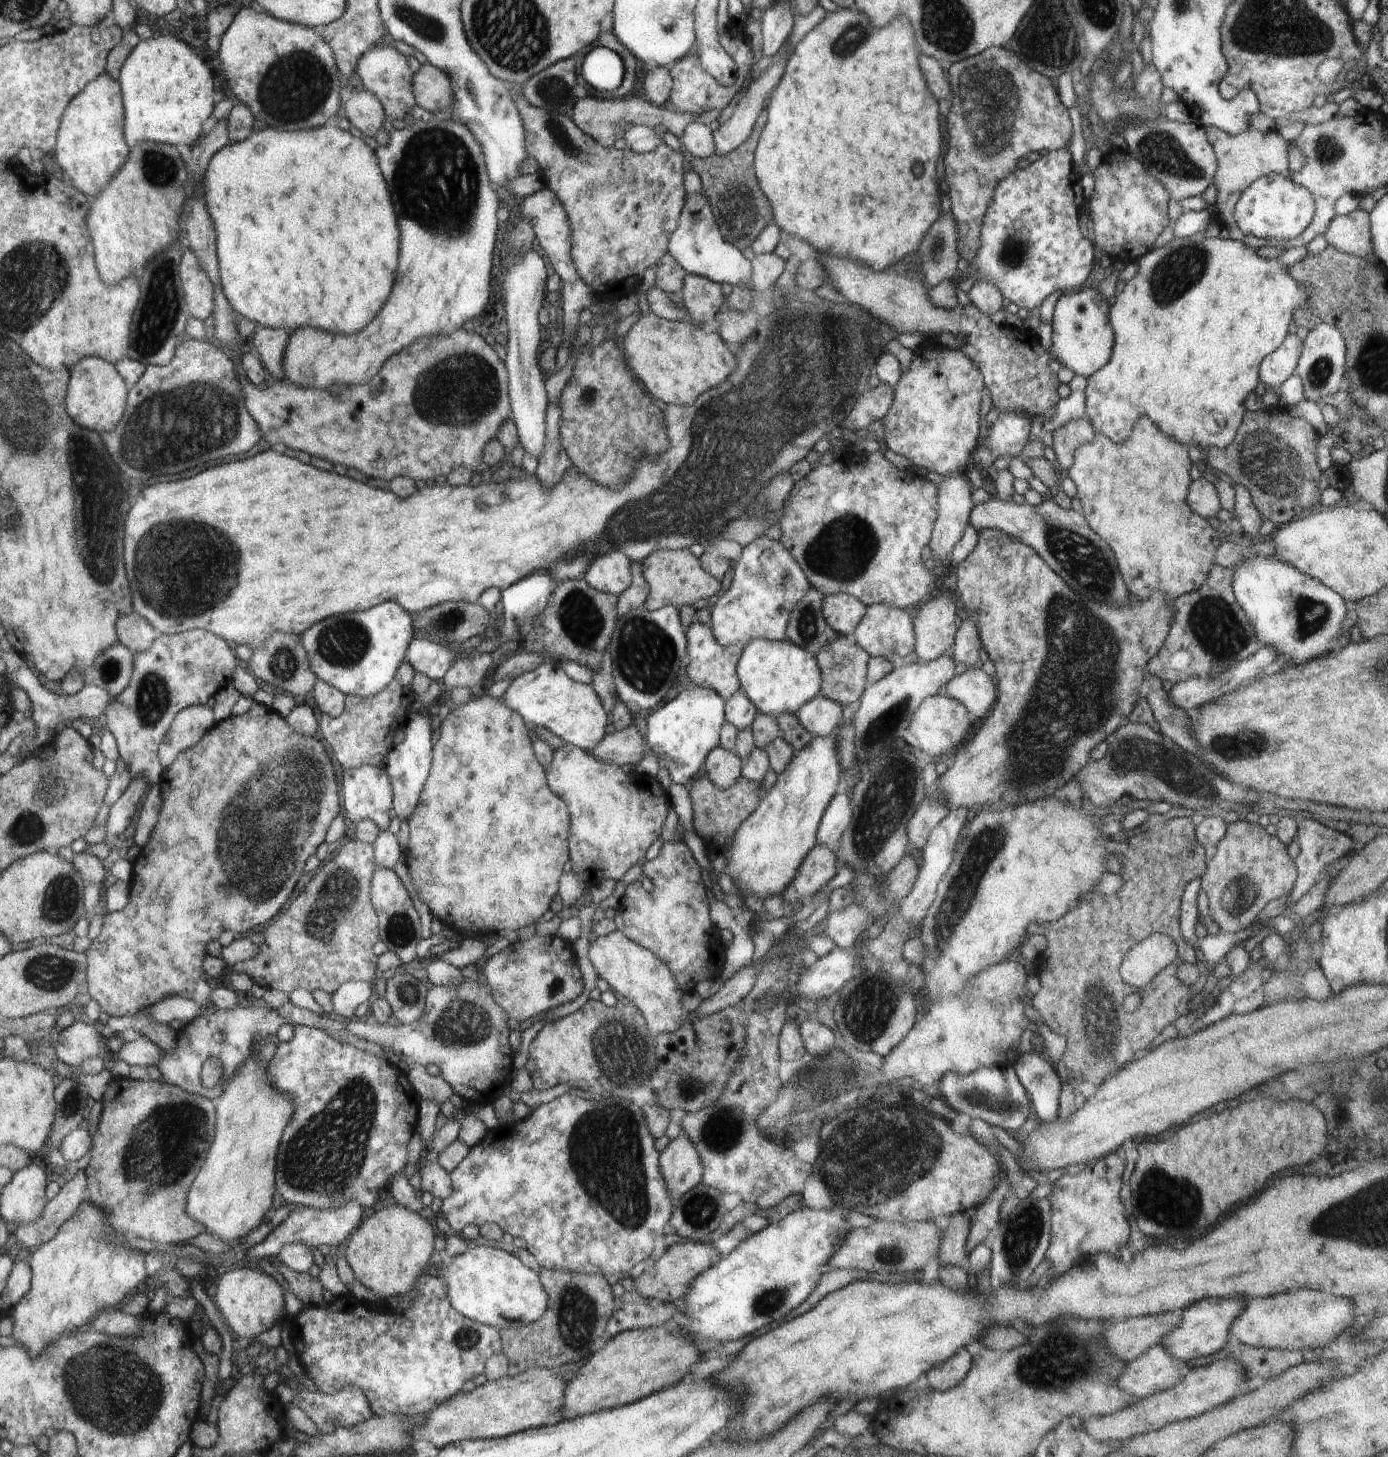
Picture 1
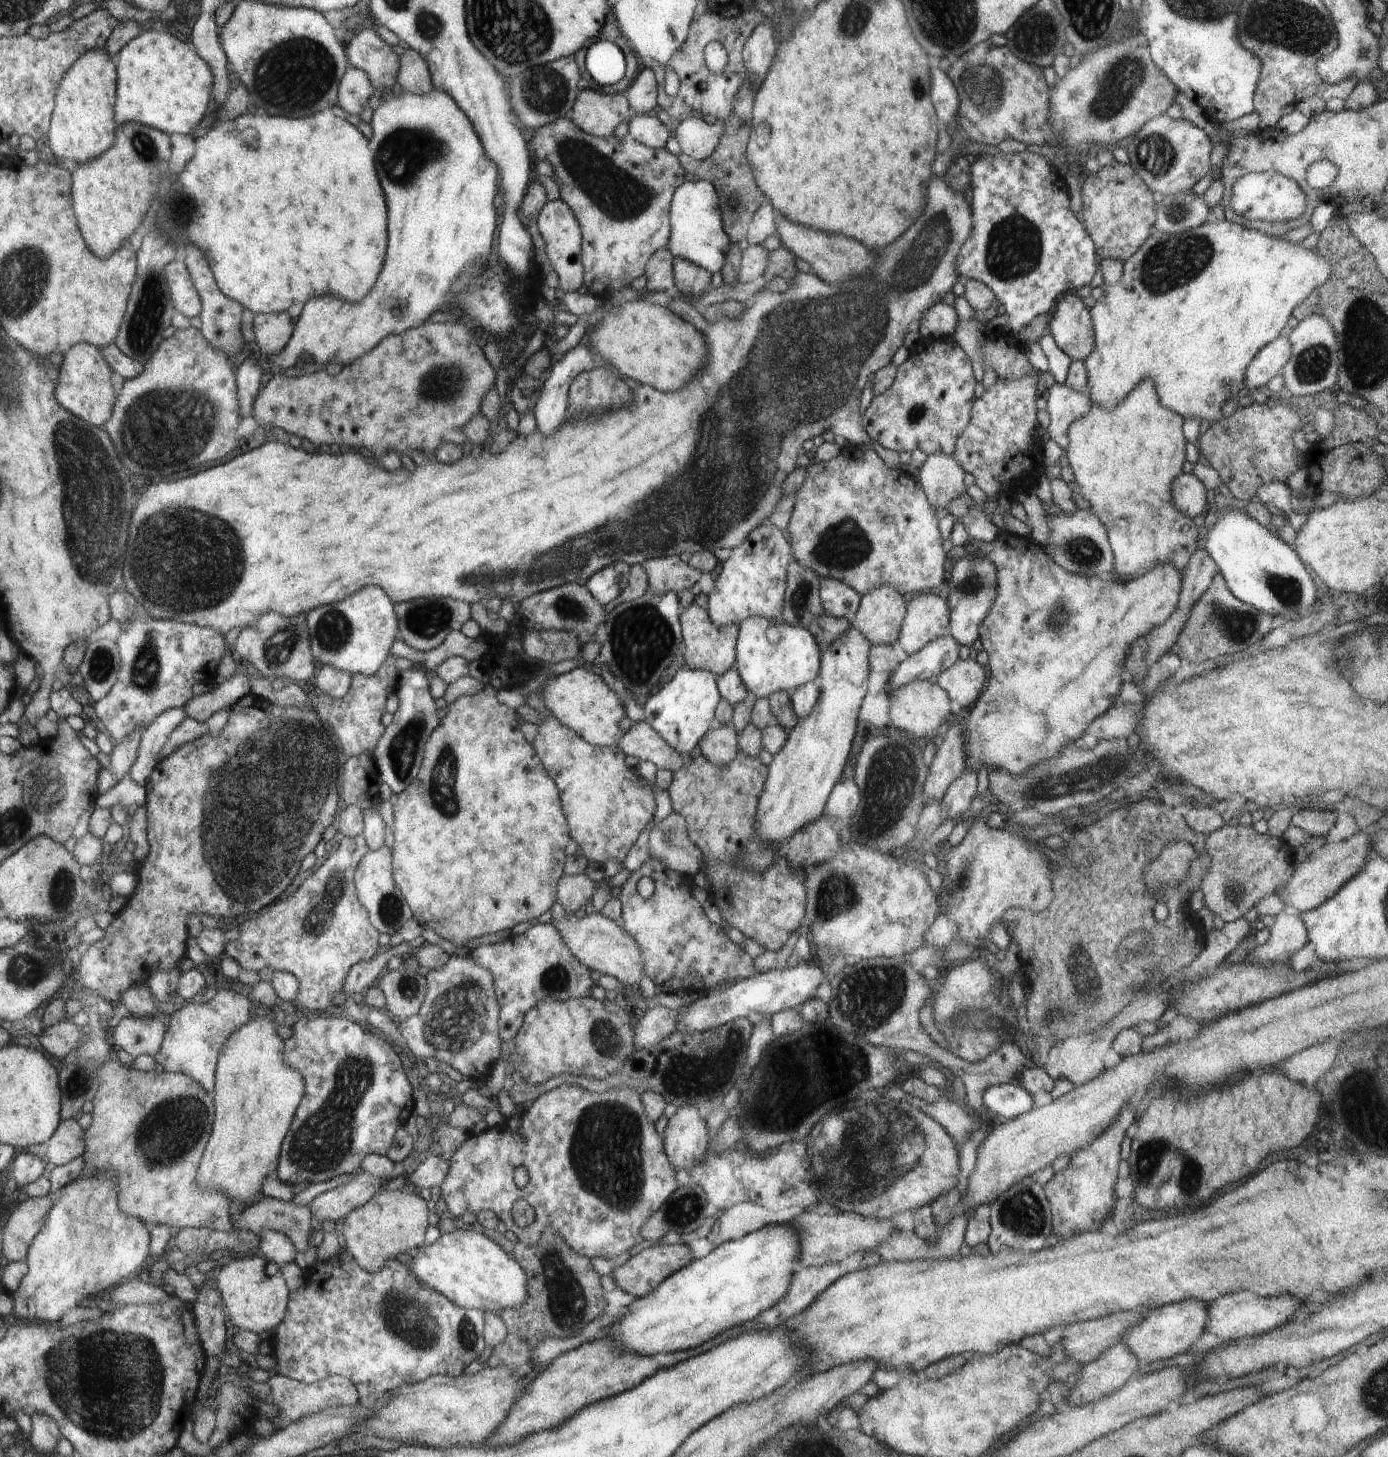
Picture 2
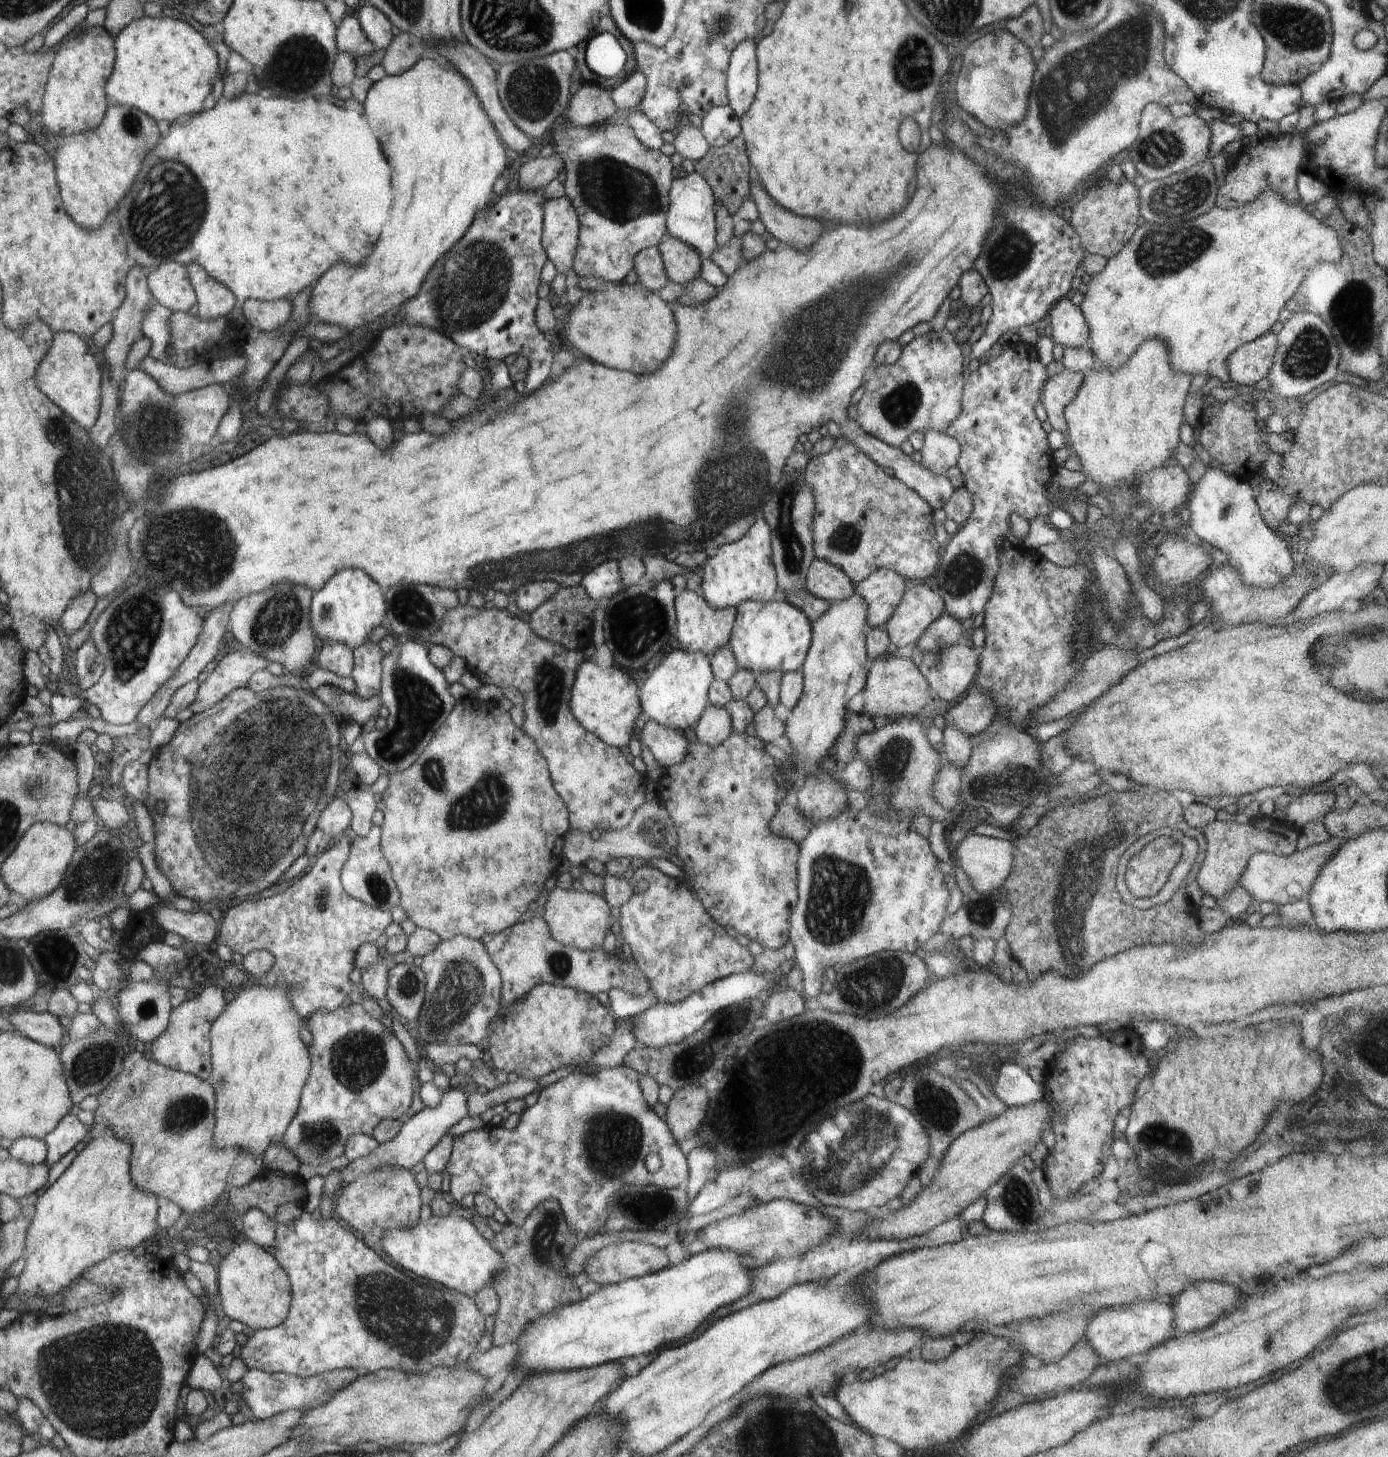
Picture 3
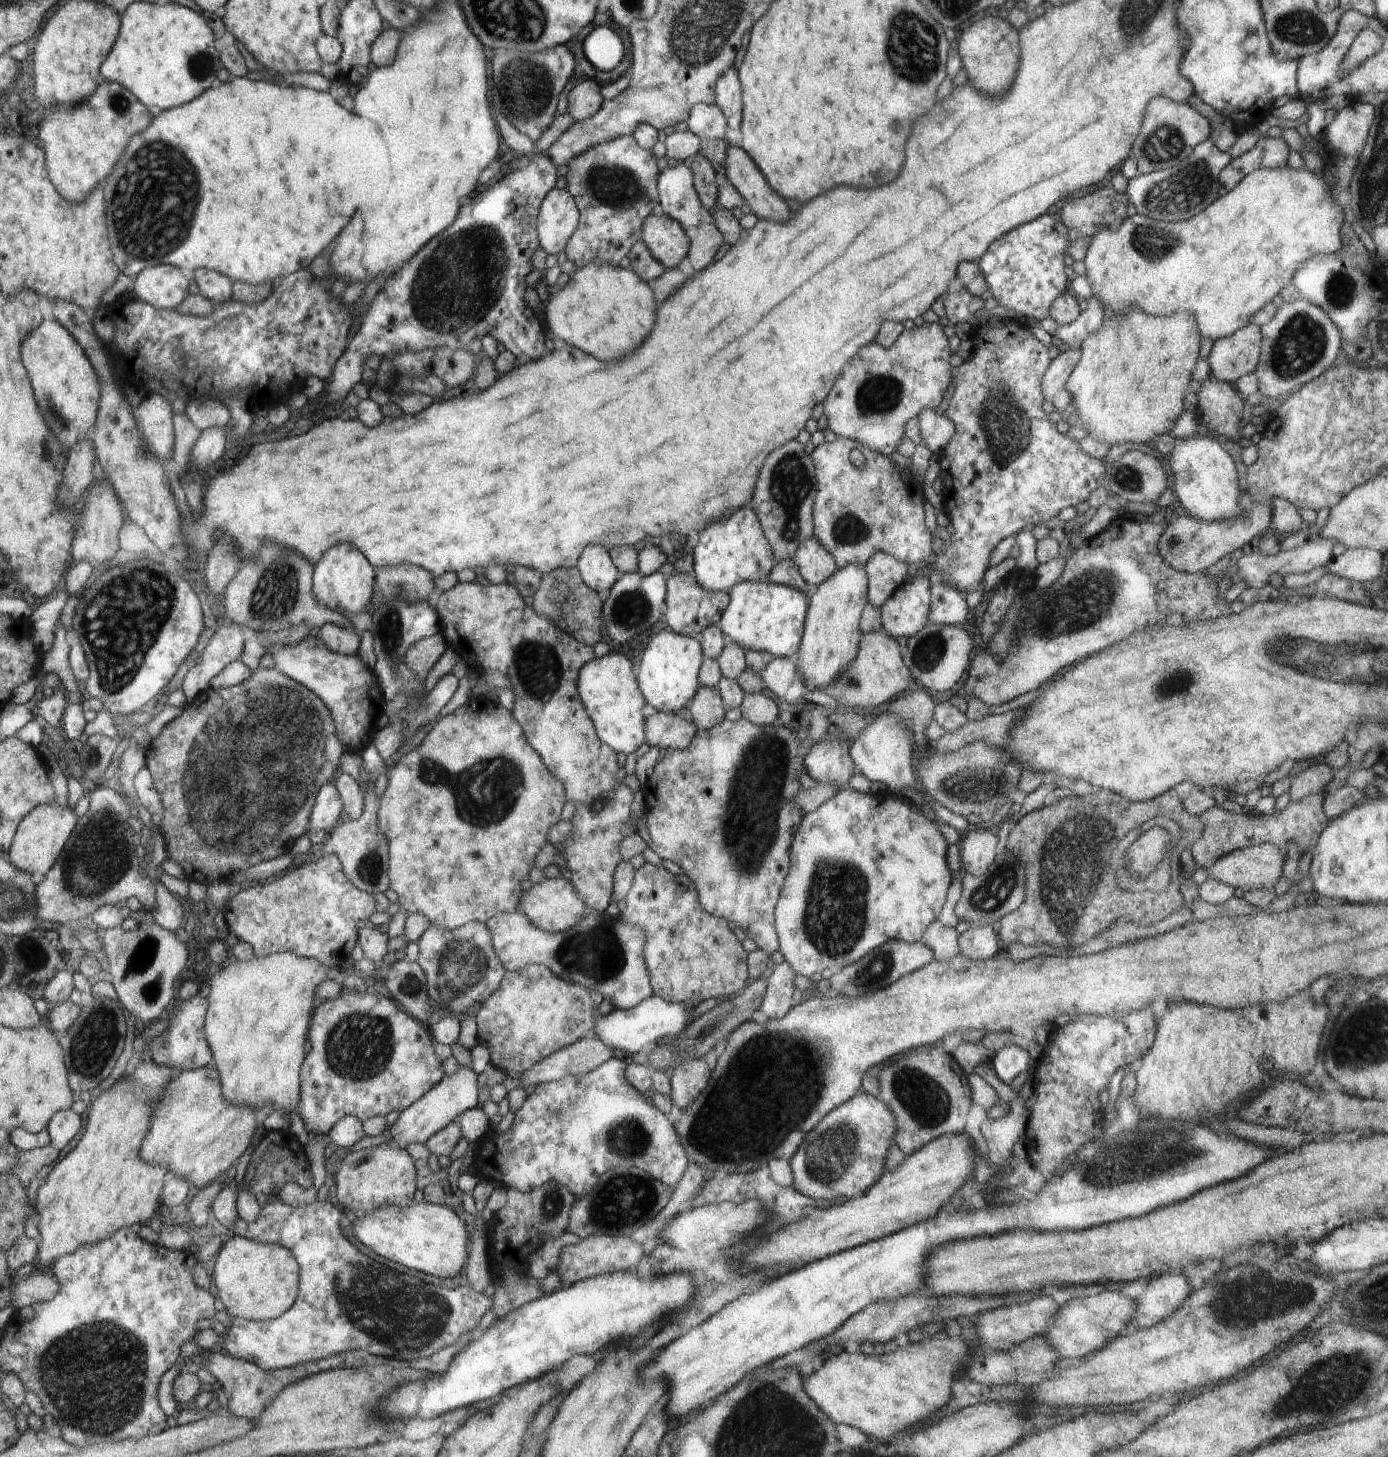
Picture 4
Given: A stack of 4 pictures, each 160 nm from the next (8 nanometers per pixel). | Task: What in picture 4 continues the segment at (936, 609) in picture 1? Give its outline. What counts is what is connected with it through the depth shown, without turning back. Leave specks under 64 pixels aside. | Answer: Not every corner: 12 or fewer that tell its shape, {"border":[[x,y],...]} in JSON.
{"border":[[910,577],[881,606],[884,631],[909,638],[929,621],[929,577]]}

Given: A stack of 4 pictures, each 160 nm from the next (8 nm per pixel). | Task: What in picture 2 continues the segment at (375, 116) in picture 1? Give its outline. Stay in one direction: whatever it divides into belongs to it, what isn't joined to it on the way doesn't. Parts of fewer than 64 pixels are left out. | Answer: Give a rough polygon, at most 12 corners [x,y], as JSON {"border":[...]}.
{"border":[[348,67],[338,105],[358,116],[368,106],[373,86],[368,75]]}

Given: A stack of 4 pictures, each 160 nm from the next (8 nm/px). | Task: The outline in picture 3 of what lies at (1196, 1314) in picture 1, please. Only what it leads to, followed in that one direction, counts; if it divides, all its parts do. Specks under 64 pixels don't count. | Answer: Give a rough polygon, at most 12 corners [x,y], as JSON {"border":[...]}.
{"border":[[1169,1301],[1102,1309],[1087,1328],[1110,1363],[1174,1337]]}

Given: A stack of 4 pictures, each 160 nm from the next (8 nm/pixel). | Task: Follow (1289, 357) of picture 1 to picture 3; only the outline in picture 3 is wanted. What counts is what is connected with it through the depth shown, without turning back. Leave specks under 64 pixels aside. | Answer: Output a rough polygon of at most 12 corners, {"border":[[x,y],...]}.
{"border":[[1268,332],[1227,359],[1231,385],[1254,386],[1269,373],[1277,336]]}

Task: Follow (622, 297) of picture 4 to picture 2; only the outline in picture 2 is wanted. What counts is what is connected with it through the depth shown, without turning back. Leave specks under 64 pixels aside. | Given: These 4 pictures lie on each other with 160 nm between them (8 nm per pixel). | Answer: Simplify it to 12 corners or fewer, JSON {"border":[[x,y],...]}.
{"border":[[647,300],[602,314],[599,363],[662,392],[702,370],[695,325]]}

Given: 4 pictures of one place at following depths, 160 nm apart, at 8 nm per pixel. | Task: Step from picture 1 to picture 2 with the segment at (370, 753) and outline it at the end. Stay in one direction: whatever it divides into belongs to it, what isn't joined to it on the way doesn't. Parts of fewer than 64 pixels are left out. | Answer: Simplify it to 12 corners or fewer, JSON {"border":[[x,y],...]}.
{"border":[[396,656],[354,675],[341,699],[312,693],[345,759],[375,750],[398,682]]}

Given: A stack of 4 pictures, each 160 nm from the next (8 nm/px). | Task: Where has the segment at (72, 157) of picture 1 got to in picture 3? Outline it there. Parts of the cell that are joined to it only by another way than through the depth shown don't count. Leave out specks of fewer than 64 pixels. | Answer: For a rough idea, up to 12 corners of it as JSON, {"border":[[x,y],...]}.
{"border":[[66,37],[41,118],[54,136],[98,129],[109,108],[115,39]]}

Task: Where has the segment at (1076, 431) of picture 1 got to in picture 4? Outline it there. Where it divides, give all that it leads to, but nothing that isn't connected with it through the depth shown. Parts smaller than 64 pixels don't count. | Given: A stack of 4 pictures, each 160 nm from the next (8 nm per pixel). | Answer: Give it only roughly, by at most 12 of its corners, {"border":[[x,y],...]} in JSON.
{"border":[[1062,347],[1042,377],[1045,400],[1063,415],[1072,411],[1066,383],[1080,350]]}

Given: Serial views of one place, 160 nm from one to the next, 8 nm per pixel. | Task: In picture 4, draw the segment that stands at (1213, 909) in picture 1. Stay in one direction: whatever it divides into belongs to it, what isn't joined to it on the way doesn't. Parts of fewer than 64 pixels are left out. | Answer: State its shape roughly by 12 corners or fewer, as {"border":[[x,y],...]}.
{"border":[[1323,792],[1271,816],[1230,814],[1215,804],[1201,814],[1191,846],[1208,870],[1232,851],[1275,844],[1312,850],[1329,822]]}

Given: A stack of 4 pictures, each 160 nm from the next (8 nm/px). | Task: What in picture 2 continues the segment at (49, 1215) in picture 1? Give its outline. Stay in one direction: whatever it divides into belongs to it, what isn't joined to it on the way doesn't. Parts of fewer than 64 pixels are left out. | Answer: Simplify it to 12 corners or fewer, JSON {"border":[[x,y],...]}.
{"border":[[59,1193],[29,1197],[3,1229],[3,1260],[25,1261]]}

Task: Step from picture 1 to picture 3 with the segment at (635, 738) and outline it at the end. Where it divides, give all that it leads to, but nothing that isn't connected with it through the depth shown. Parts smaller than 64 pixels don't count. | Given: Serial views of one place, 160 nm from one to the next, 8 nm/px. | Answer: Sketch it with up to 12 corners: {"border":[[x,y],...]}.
{"border":[[650,719],[639,735],[664,769],[687,758],[690,734]]}

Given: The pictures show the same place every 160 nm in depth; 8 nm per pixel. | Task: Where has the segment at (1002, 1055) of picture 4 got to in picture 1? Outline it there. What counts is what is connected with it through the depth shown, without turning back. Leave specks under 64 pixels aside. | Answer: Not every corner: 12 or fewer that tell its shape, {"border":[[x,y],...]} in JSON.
{"border":[[1013,1067],[946,1073],[932,1091],[1005,1131],[1030,1116]]}

